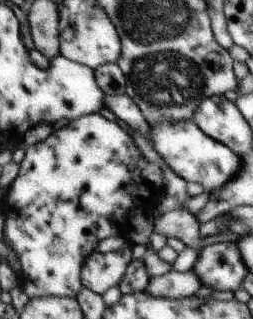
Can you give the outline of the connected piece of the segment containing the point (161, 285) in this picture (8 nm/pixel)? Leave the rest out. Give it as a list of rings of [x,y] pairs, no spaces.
[[[170,269],[157,277],[150,277],[143,290],[151,297],[161,299],[181,299],[192,297],[200,284],[192,271],[179,273]]]

